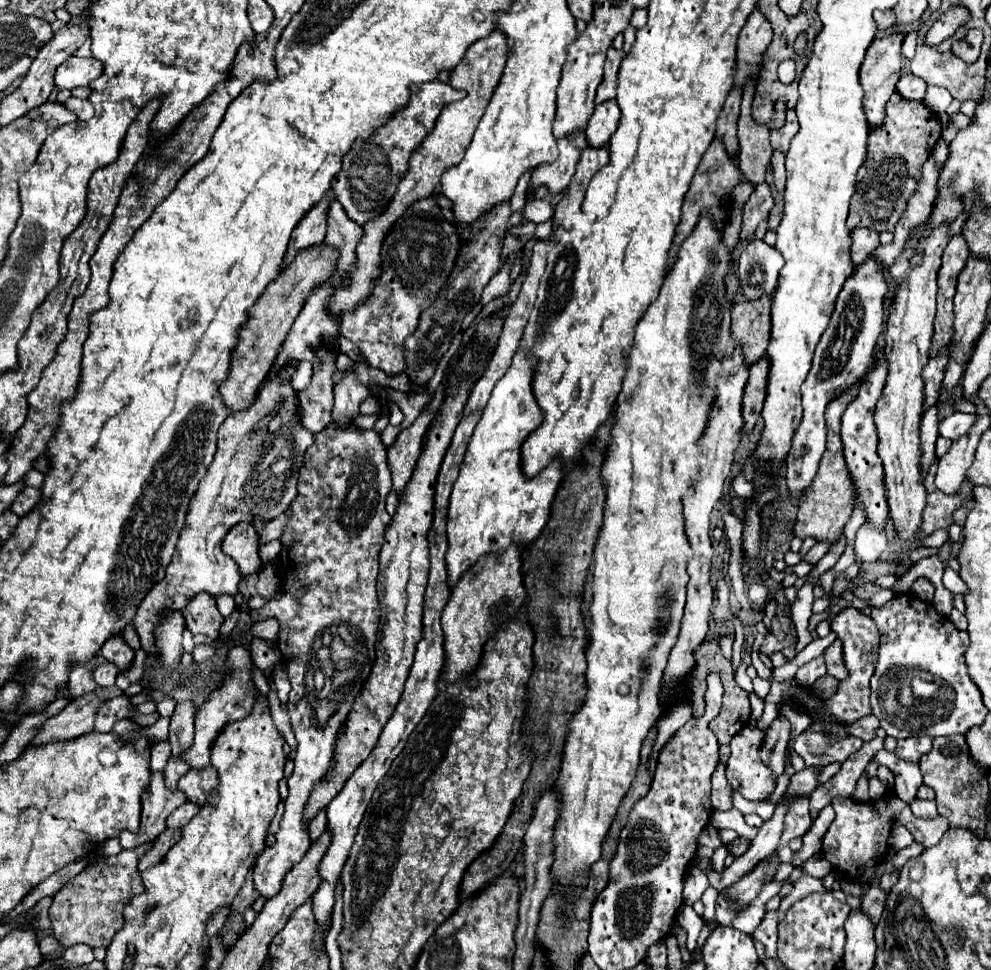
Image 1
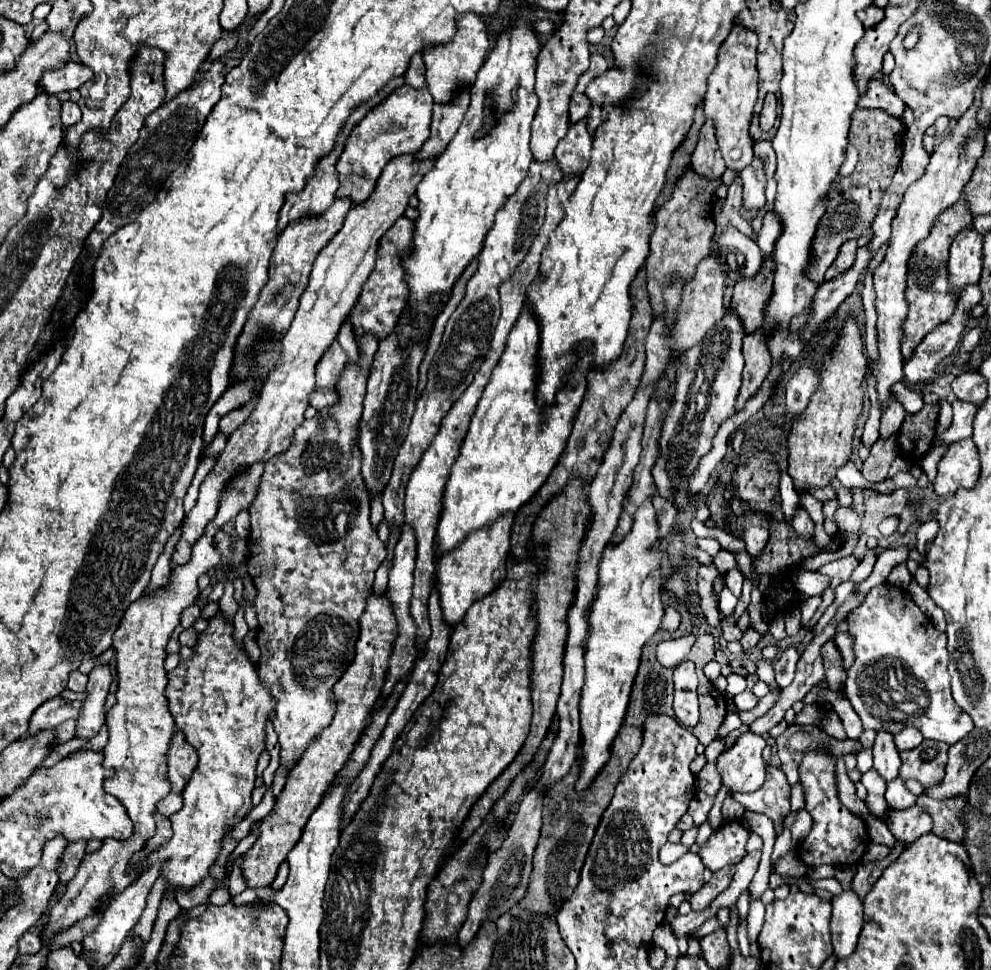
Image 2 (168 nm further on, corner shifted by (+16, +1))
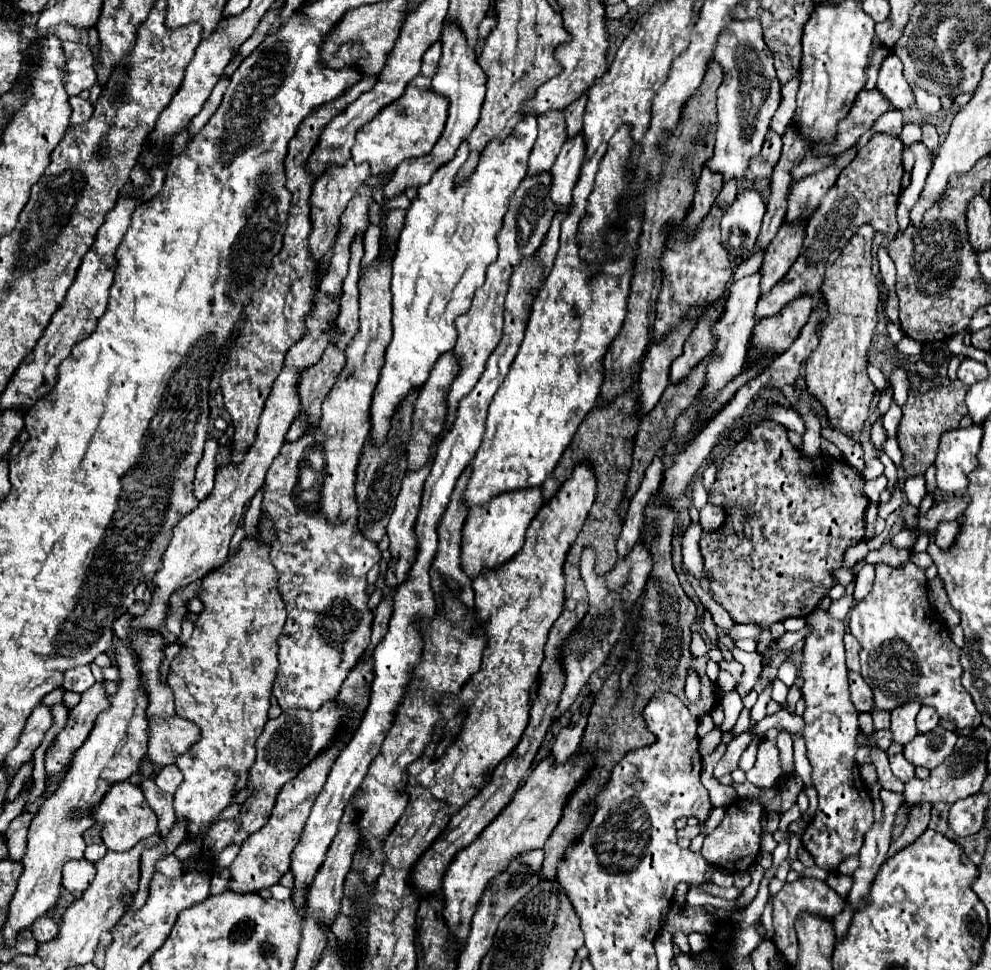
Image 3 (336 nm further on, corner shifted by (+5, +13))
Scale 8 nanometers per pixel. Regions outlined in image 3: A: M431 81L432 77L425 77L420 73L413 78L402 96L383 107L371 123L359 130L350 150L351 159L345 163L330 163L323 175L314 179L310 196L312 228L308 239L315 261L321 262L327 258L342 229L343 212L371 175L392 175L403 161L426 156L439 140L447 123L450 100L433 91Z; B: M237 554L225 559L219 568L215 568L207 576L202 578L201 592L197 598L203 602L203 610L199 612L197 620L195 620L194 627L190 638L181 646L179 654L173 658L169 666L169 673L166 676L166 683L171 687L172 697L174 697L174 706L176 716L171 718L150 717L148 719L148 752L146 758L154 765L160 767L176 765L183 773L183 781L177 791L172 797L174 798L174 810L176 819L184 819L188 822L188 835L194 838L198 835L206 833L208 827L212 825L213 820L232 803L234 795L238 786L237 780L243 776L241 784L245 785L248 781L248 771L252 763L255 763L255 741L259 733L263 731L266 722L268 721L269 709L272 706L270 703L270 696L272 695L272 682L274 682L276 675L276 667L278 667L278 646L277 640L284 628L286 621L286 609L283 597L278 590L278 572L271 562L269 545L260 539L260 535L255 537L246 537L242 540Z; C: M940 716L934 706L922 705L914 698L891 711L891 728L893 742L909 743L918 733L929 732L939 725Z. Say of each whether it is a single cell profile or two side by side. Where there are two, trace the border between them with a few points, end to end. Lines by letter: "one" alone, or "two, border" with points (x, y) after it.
A: two, border (351, 158), (356, 163), (365, 162), (372, 174)
B: two, border (176, 716), (190, 720), (200, 733), (199, 738), (174, 761), (175, 764)
C: two, border (921, 704), (915, 716), (916, 730), (918, 732)

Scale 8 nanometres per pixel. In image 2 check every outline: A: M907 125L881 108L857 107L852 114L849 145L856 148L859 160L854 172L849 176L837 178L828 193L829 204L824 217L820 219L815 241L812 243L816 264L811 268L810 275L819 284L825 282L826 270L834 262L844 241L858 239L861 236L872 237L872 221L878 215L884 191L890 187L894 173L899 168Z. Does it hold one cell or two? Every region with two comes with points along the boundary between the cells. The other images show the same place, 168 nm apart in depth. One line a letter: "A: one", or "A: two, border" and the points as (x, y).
A: one

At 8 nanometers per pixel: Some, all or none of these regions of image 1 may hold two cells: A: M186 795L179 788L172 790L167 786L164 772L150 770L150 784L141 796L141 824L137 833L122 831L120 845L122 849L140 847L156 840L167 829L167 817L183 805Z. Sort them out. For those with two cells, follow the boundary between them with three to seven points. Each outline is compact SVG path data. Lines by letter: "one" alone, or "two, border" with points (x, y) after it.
A: one

